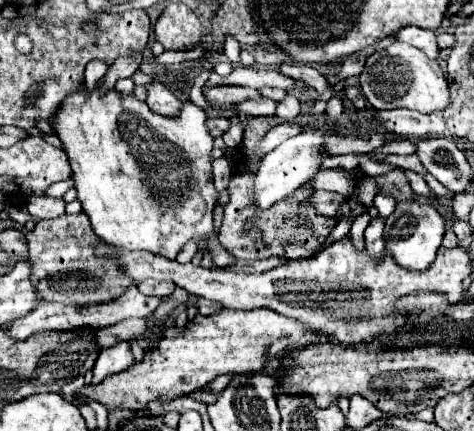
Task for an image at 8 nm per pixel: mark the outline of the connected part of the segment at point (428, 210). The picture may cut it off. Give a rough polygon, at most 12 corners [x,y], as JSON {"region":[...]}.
{"region":[[398,202],[384,228],[400,266],[426,270],[446,220],[430,202]]}

